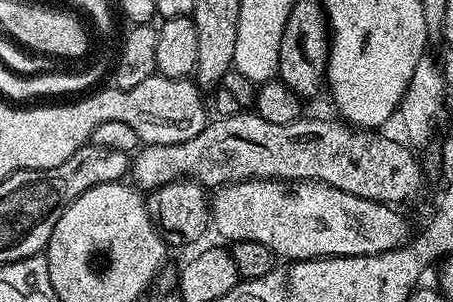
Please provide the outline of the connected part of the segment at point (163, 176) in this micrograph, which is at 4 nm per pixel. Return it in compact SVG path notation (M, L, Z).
M240 111L228 117L216 116L208 120L201 135L193 135L193 139L185 143L143 145L130 158L130 180L143 191L150 191L165 183L173 183L180 179L198 181L204 187L233 185L239 181L249 180L292 183L322 181L349 195L383 202L394 207L402 206L402 201L413 200L422 191L423 169L414 155L410 153L412 150L402 140L401 142L394 141L391 137L382 137L382 132L361 129L339 119L326 121L323 117L306 117L282 125L281 123L265 123L265 119L258 117L254 111Z

